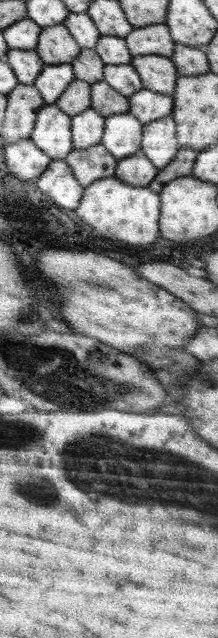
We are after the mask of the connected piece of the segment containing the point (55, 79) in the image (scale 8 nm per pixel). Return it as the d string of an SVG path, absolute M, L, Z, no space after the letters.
M71 63L46 64L40 76L34 81L46 105L55 103L63 90L75 79Z

